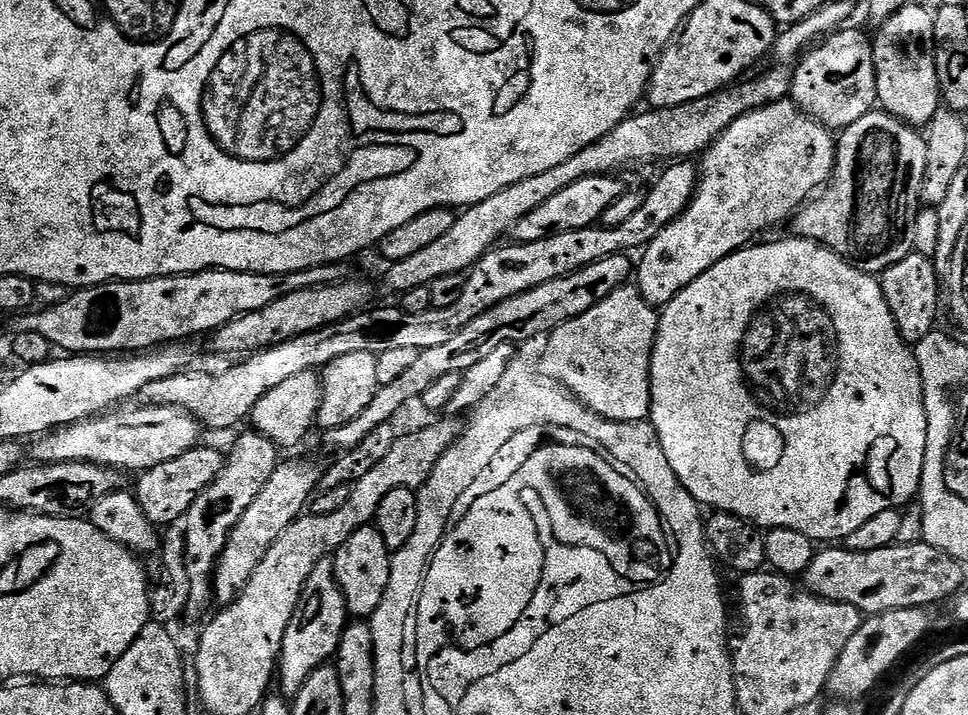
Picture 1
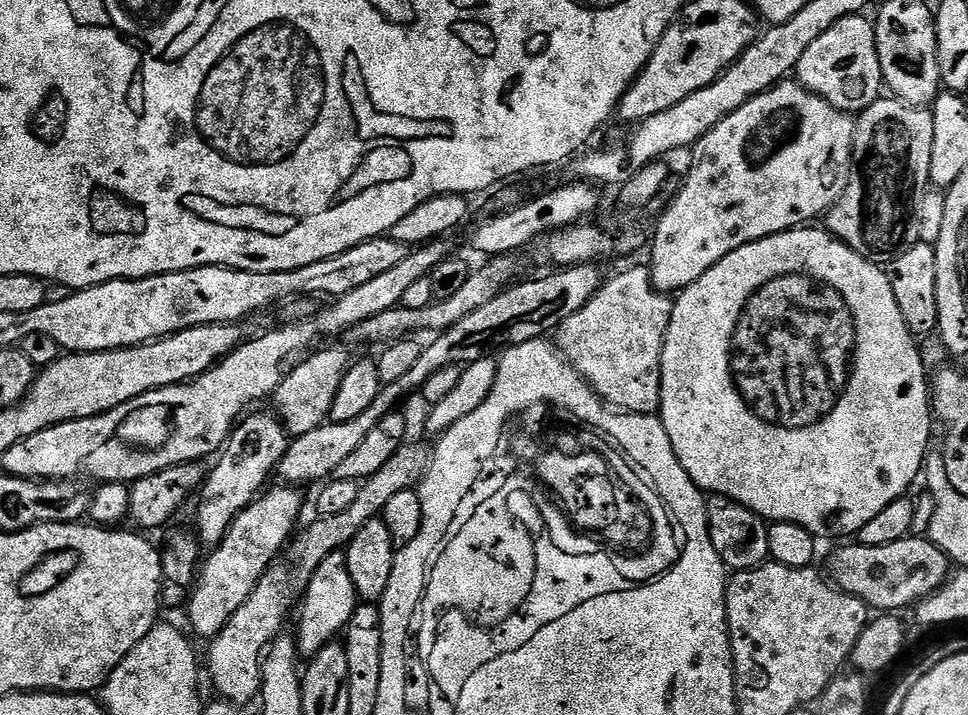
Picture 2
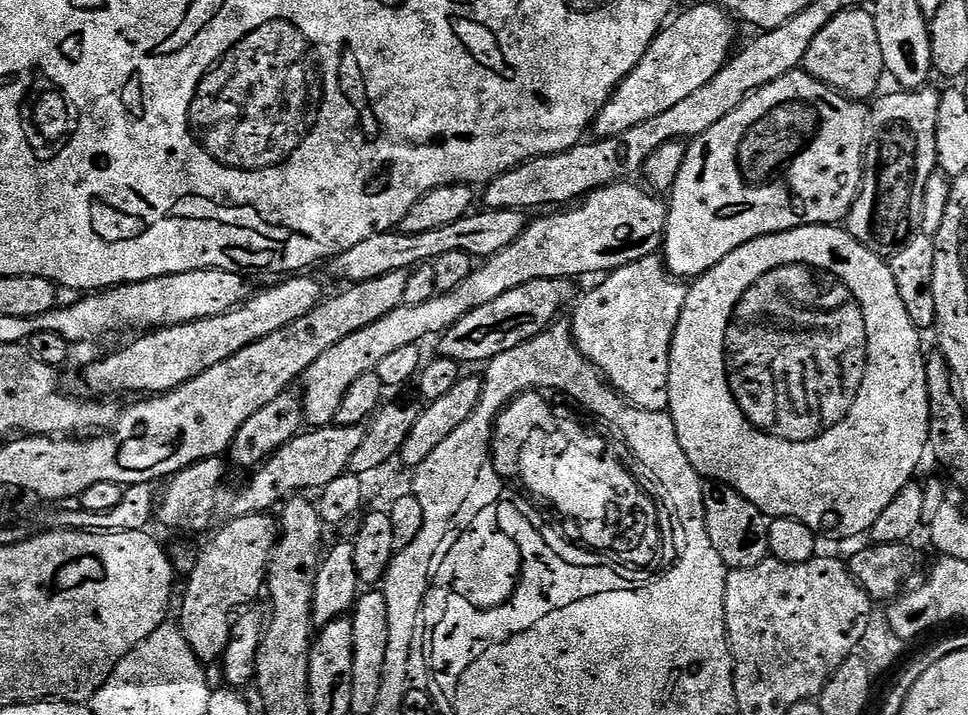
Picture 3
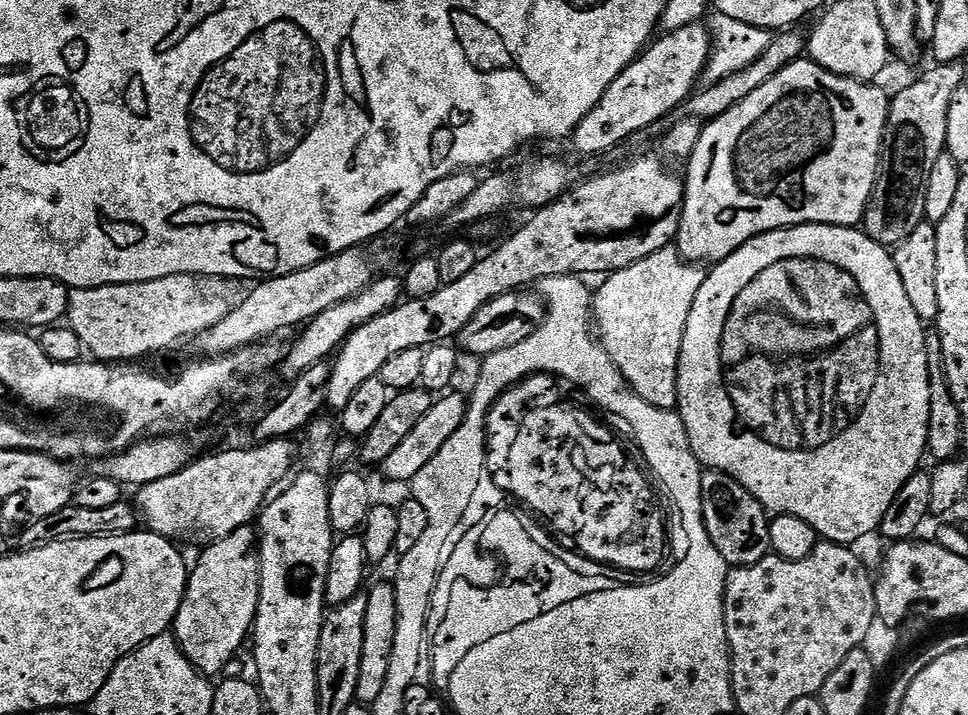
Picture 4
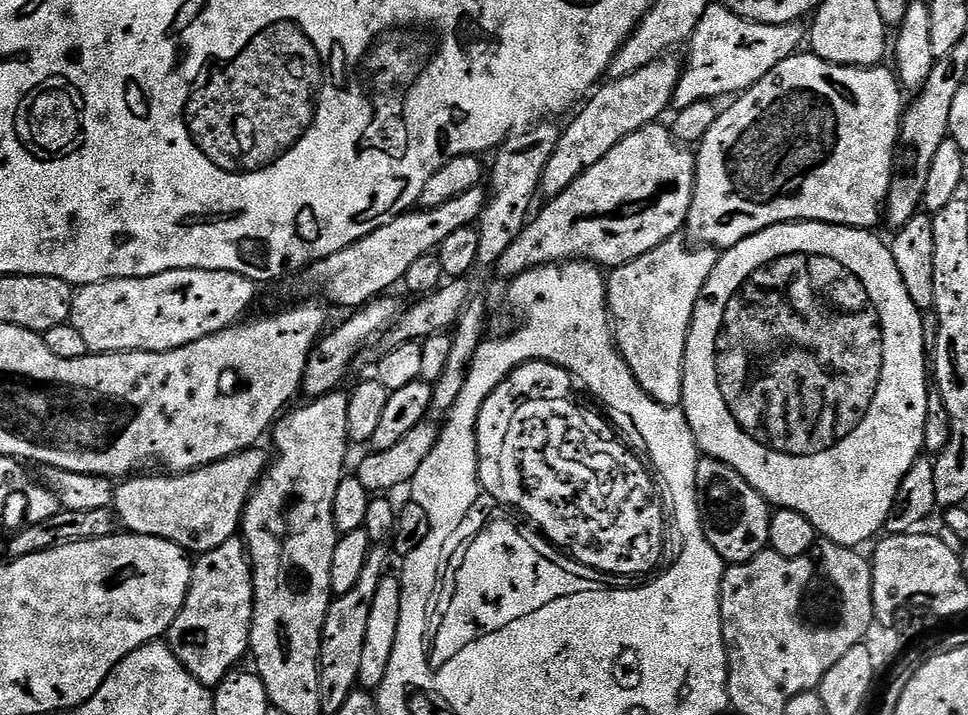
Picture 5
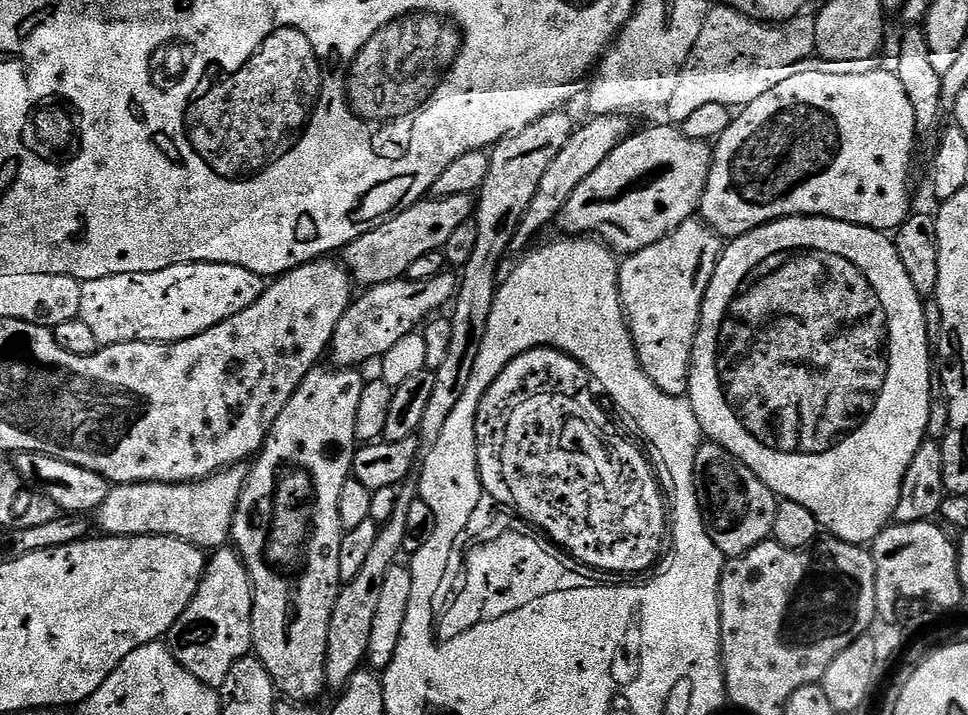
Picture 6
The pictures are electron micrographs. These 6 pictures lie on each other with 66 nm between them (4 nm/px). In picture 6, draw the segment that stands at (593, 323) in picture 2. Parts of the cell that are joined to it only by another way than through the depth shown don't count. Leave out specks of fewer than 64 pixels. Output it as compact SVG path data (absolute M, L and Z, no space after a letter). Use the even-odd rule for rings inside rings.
M693 218L679 224L668 236L654 242L654 246L646 246L646 250L625 255L620 265L620 301L624 306L624 315L628 318L628 329L632 332L640 365L646 370L650 382L671 396L684 398L688 395L692 351L700 329L702 306L725 247L725 241L703 219Z

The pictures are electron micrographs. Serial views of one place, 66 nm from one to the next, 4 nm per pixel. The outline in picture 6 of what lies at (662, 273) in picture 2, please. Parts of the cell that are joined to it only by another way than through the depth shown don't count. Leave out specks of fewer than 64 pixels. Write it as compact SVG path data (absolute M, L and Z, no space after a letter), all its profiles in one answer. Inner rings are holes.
M809 58L794 61L776 71L774 79L759 89L752 101L739 113L733 115L726 130L715 141L712 151L712 165L706 182L706 190L700 199L698 209L708 227L714 229L721 238L744 236L756 228L772 223L773 220L785 220L788 216L826 216L829 220L841 220L847 224L857 224L863 228L873 228L875 232L895 233L913 211L912 200L908 197L908 175L912 172L912 155L916 152L916 128L914 107L903 85L897 69L879 64L879 59L833 59Z

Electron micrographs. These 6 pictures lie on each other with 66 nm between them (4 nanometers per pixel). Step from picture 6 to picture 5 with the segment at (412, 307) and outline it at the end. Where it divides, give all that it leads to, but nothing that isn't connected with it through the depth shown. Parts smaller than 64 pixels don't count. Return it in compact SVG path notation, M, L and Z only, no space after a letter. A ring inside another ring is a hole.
M392 294L378 296L375 300L371 300L369 304L364 305L364 307L355 309L349 315L352 316L349 320L342 321L336 329L333 327L316 345L304 371L303 395L306 394L305 397L315 398L337 391L341 387L340 383L347 378L348 371L351 370L352 363L356 360L356 355L371 340L378 339L384 331L385 335L400 319L401 315L402 307L400 308L399 302L392 297Z

